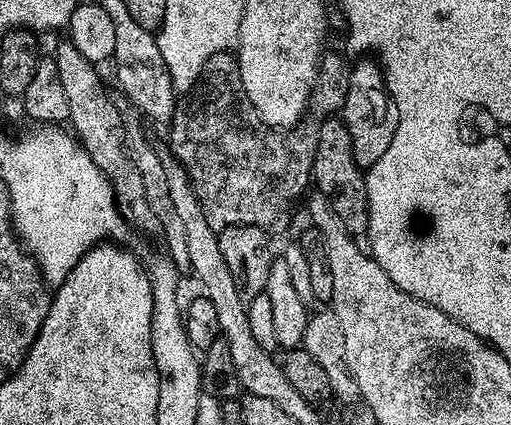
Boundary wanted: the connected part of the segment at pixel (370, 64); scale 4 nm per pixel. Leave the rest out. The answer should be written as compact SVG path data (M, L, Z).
M362 59L350 70L350 82L348 83L348 95L342 104L343 113L341 121L350 124L350 134L354 140L354 153L358 153L358 161L364 170L371 169L388 151L392 143L392 135L396 135L396 123L398 112L396 103L390 97L386 89L386 80L382 78L382 66L374 59Z

